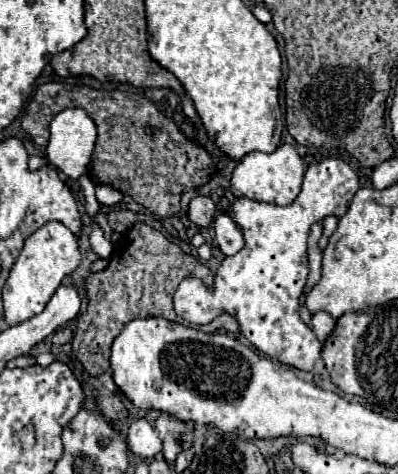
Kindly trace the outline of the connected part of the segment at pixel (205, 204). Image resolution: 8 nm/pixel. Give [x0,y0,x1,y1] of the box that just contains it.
[189,197,215,227]

